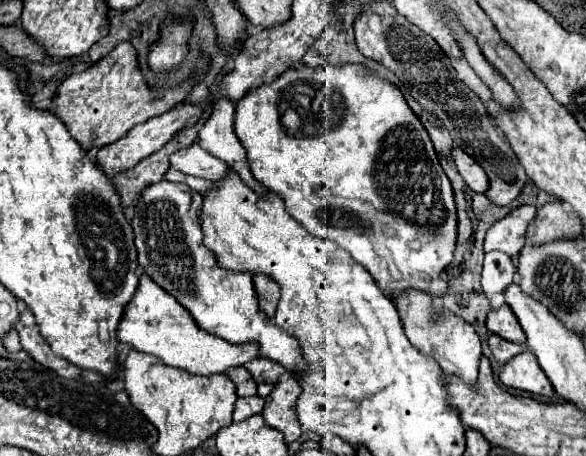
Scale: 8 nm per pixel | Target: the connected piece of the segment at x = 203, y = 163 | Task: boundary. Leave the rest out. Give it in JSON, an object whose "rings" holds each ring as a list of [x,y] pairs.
{"rings":[[[194,142],[188,148],[180,148],[170,156],[170,166],[192,176],[200,176],[206,180],[220,180],[226,174],[226,164],[208,154]]]}

